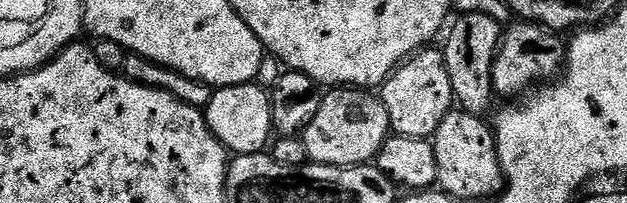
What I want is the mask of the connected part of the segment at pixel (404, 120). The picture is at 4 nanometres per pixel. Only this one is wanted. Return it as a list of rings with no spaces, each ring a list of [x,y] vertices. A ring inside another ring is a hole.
[[[425,48],[401,62],[379,87],[378,97],[386,104],[392,134],[431,139],[438,124],[442,124],[442,120],[446,120],[454,108],[456,93],[450,72],[446,72],[444,51],[440,48],[432,49]]]

